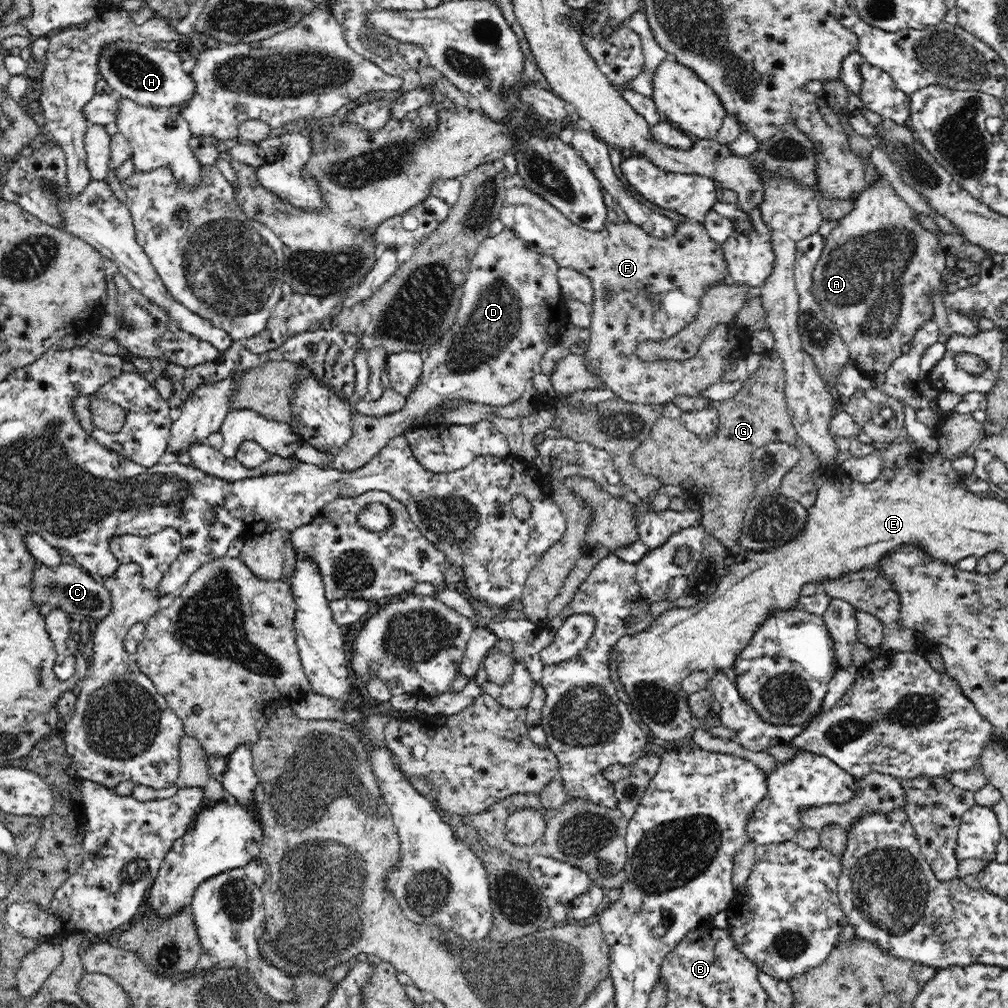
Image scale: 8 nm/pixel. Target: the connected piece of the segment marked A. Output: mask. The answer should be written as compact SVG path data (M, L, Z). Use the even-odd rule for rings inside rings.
M880 174L878 180L874 181L873 184L867 184L865 189L858 193L858 196L853 200L852 210L844 218L839 219L837 226L826 236L822 256L820 256L820 260L818 260L817 264L814 266L814 271L812 271L812 291L814 297L821 307L821 311L825 313L826 319L835 325L845 346L848 347L849 360L854 360L854 362L856 362L855 366L859 369L874 372L874 380L876 380L878 384L885 384L887 382L886 372L896 358L903 356L901 353L902 346L908 344L914 338L916 332L918 332L928 320L935 318L933 300L931 299L938 286L942 284L942 274L944 274L951 263L949 252L942 249L940 246L938 234L928 231L928 229L916 219L916 214L917 212L911 209L910 206L906 204L906 201L898 196L898 193L894 192L890 183Z

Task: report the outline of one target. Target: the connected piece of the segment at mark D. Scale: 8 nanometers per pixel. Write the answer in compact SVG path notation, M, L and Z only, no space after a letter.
M504 228L500 234L485 238L471 260L456 321L436 344L430 346L427 358L423 361L419 387L406 398L404 406L392 414L370 417L353 409L352 432L344 448L340 448L340 452L332 457L329 467L340 472L358 470L368 464L392 437L406 434L407 430L414 426L412 420L428 416L432 410L446 402L462 399L468 403L508 406L518 401L532 377L541 373L541 360L548 347L558 344L558 338L570 324L558 272L559 262L556 262L555 258L550 254L531 250L526 241L510 228Z

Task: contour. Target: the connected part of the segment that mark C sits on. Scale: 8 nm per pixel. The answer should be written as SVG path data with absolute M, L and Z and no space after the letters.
M70 560L62 562L57 567L48 567L43 563L36 562L31 569L32 600L38 604L48 604L52 609L62 607L75 620L77 618L94 618L101 621L109 614L109 590L101 579L92 577L77 564Z

